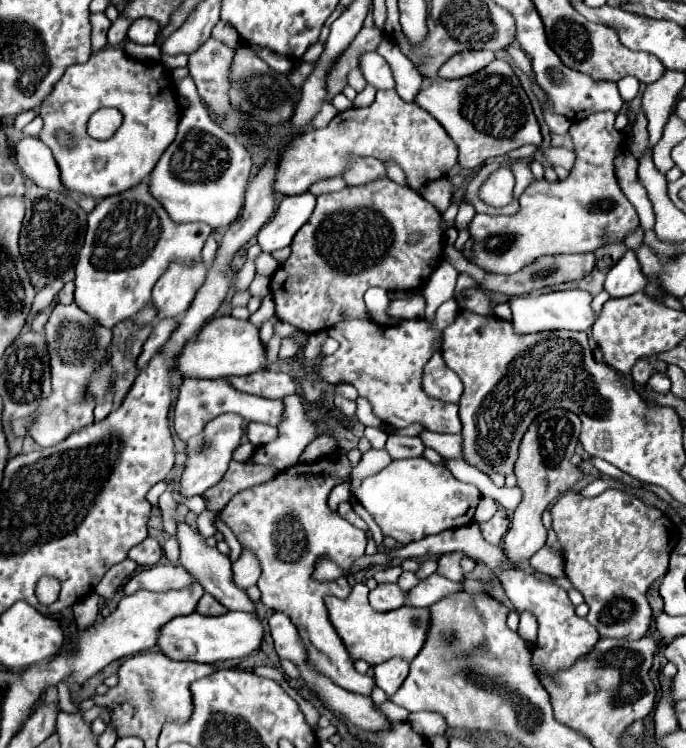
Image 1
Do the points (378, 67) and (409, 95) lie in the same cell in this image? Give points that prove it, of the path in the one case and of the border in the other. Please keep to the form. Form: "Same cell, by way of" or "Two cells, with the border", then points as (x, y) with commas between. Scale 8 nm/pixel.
Two cells, with the border (376, 51), (377, 53), (380, 53), (380, 56), (383, 56), (388, 61), (388, 64), (390, 65), (395, 80), (395, 89)

